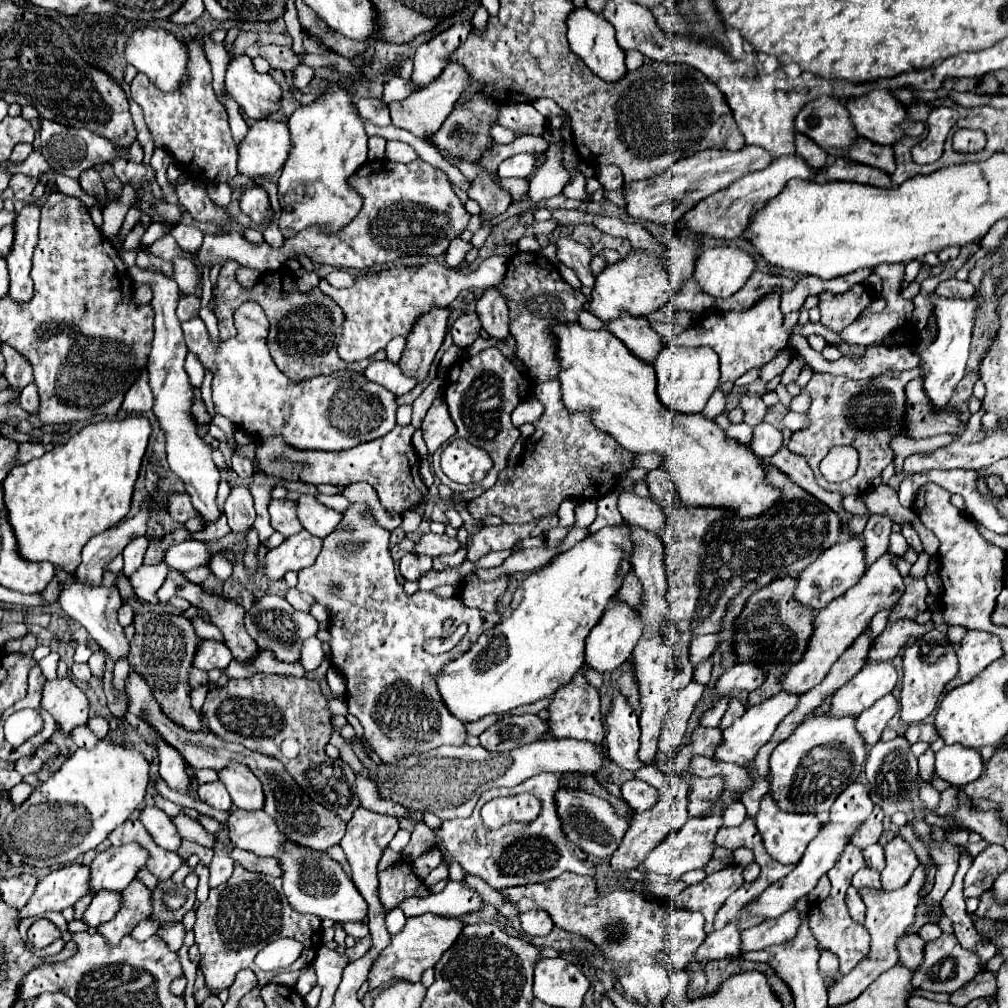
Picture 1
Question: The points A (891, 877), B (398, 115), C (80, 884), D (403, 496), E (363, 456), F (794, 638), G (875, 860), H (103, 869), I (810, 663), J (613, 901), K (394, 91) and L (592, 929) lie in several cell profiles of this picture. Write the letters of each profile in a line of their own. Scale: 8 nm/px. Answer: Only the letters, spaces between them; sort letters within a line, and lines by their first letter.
A
B
C
D E
F
G
H
I
J L
K

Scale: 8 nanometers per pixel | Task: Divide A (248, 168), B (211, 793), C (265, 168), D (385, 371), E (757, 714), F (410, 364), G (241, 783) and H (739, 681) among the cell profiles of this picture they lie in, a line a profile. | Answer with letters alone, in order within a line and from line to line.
A C
B
D
E
F
G
H

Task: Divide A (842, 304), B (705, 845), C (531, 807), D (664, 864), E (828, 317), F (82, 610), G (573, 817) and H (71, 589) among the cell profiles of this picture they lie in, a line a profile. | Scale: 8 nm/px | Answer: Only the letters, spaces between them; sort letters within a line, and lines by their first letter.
A E
B D
C
F H
G

